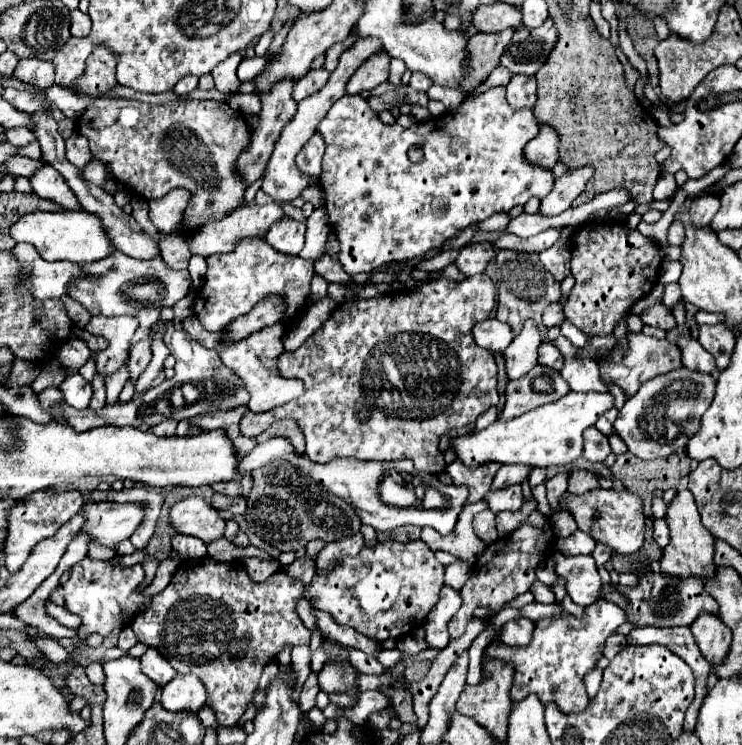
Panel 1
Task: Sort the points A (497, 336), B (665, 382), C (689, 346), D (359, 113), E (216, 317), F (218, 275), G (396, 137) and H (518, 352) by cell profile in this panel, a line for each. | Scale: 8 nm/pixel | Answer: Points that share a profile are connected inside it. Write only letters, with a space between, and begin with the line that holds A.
A
B
C
D G
E F
H

